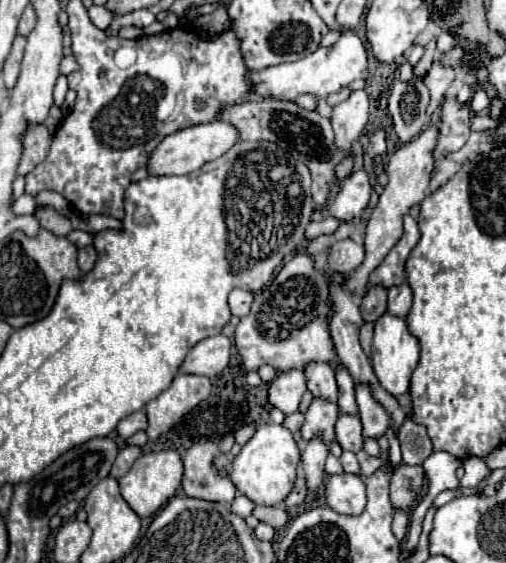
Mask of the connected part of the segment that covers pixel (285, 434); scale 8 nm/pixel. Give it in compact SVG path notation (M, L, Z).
M270 423L258 427L254 437L236 455L230 479L236 485L236 489L244 493L248 499L252 499L256 505L282 505L294 487L298 463L300 451L296 447L294 435L284 425Z

